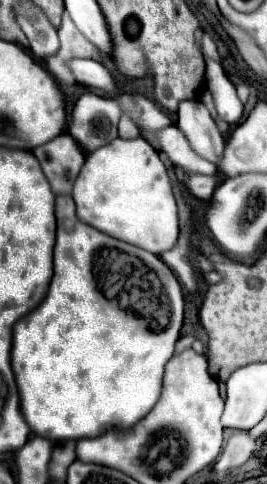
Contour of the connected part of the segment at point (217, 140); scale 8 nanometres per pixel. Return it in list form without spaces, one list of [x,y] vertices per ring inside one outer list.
[[[179,102],[175,126],[185,134],[189,146],[197,156],[219,164],[225,138],[203,102]]]

